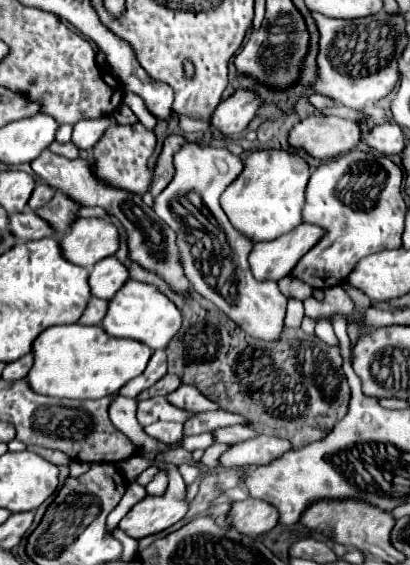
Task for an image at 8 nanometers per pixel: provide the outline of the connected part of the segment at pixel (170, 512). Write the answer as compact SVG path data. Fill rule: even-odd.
M168 465L168 475L170 483L162 495L146 495L118 523L118 527L124 529L130 537L140 539L146 535L160 533L186 515L188 501L184 479L174 465Z

